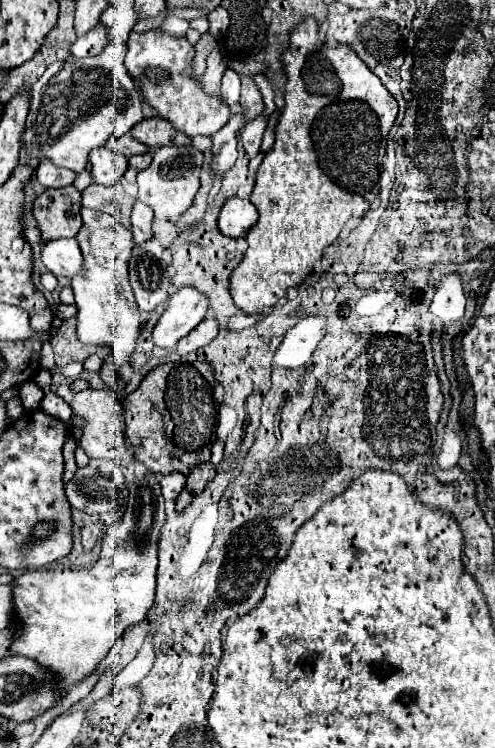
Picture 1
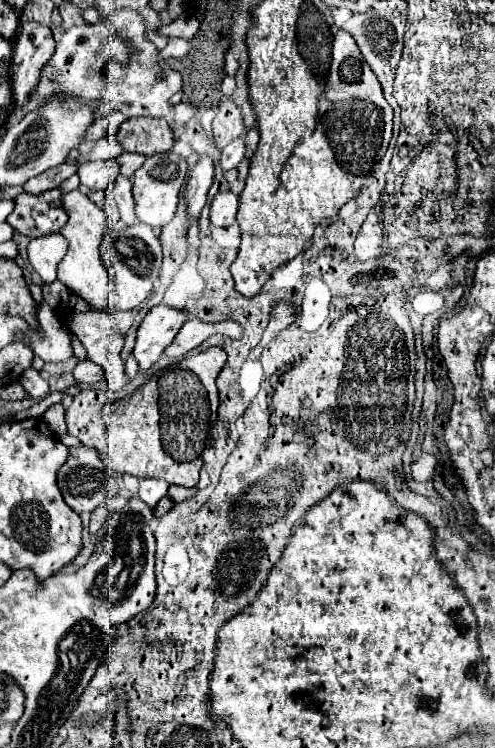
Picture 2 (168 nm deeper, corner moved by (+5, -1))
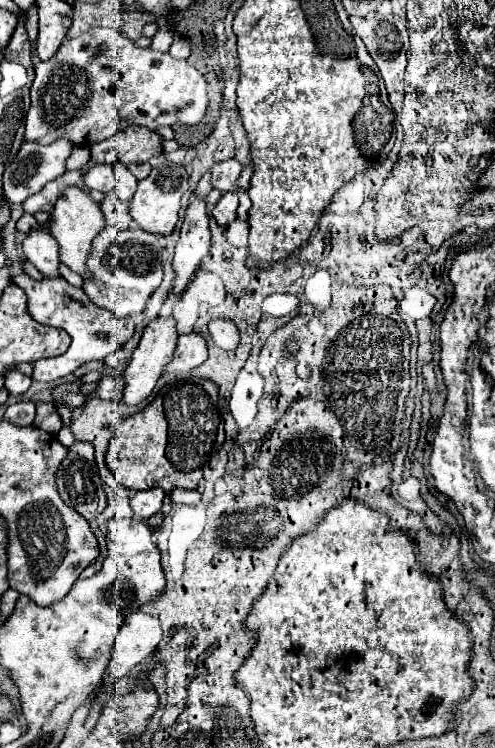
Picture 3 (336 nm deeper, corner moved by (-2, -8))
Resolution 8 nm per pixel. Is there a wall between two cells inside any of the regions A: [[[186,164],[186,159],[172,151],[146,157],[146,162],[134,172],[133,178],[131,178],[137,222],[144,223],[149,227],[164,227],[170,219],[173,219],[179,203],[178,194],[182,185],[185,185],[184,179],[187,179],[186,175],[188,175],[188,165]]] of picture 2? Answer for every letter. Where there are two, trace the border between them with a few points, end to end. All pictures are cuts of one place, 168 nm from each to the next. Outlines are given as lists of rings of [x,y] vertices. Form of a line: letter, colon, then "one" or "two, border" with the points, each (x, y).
A: one

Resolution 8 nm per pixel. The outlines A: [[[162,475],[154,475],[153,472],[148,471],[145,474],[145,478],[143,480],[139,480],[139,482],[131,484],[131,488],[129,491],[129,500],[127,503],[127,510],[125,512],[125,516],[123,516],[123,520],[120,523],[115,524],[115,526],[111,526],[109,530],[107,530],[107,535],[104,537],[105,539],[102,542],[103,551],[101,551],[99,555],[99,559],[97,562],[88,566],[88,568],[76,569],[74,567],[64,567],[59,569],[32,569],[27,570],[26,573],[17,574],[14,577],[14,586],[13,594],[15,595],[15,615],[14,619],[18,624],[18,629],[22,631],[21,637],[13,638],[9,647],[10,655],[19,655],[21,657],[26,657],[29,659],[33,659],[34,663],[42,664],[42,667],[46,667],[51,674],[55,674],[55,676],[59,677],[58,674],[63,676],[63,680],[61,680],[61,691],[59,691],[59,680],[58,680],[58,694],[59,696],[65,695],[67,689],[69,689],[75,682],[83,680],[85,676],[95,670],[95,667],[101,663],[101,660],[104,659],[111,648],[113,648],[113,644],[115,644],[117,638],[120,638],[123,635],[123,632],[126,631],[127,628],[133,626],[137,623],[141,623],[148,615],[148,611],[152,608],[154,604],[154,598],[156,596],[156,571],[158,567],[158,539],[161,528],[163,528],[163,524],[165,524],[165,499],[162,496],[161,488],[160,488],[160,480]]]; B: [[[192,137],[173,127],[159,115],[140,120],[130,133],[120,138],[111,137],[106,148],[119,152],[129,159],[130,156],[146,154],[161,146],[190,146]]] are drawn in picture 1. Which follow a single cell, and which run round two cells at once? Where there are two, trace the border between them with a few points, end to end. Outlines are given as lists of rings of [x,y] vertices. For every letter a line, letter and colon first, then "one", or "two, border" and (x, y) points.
A: one
B: two, border (129, 133), (141, 141), (152, 150)

